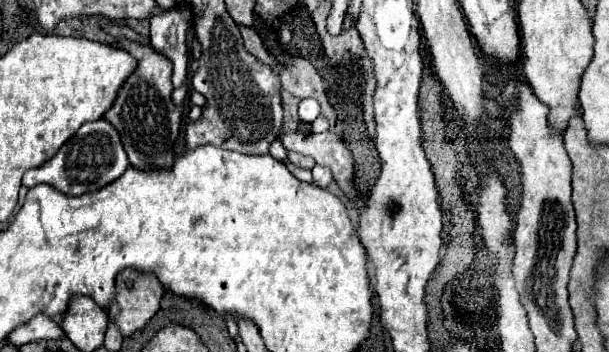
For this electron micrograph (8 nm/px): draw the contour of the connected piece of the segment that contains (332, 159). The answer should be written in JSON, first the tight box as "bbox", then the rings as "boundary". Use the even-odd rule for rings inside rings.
{"bbox":[280,133,354,197],"boundary":[[[286,133],[280,137],[288,151],[296,151],[300,155],[312,157],[318,165],[330,167],[336,183],[352,197],[354,191],[350,189],[352,179],[352,165],[350,165],[350,151],[334,133]]]}

